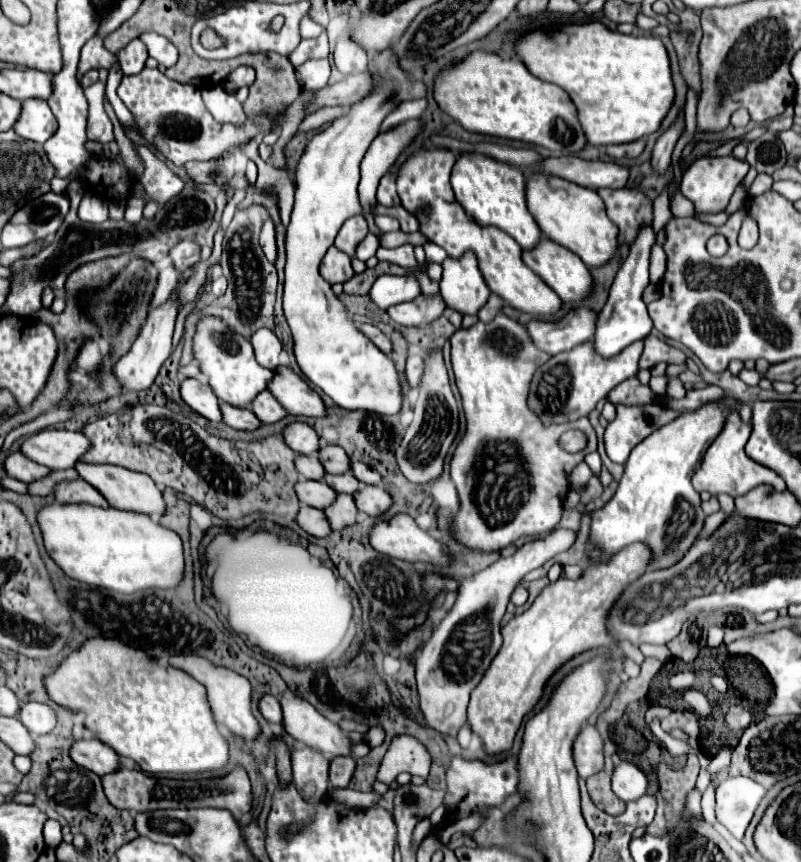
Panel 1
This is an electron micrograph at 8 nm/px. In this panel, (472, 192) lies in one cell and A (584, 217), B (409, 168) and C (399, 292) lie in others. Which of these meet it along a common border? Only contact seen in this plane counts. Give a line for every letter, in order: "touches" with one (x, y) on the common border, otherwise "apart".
A: touches (530, 210)
B: touches (450, 180)
C: apart

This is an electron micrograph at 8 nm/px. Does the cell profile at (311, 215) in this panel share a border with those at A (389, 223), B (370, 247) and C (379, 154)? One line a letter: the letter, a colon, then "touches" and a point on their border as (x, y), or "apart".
A: touches (377, 225)
B: touches (375, 234)
C: touches (360, 178)

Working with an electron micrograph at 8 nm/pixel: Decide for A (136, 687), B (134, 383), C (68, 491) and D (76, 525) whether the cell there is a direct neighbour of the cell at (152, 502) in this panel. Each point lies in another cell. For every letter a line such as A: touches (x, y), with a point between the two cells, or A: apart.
A: apart
B: apart
C: touches (97, 490)
D: touches (134, 511)

